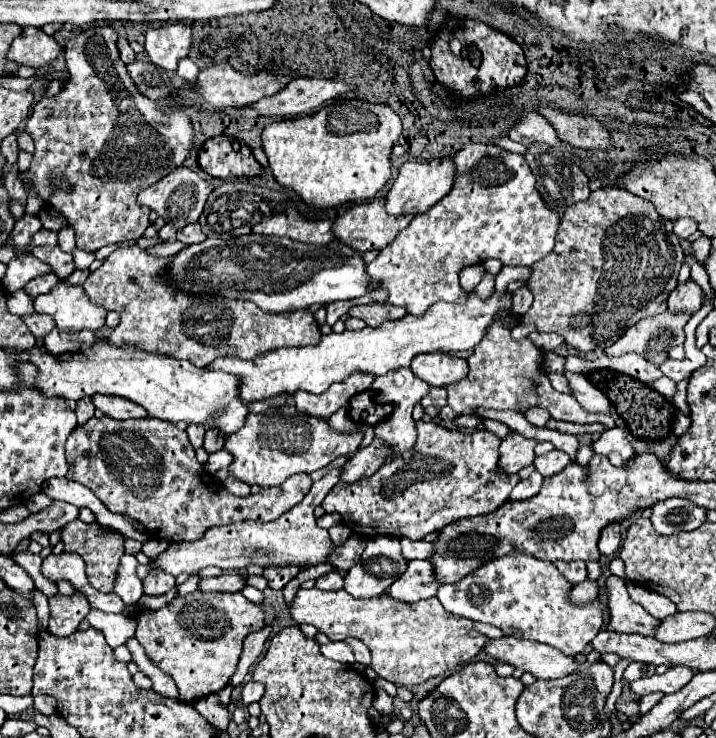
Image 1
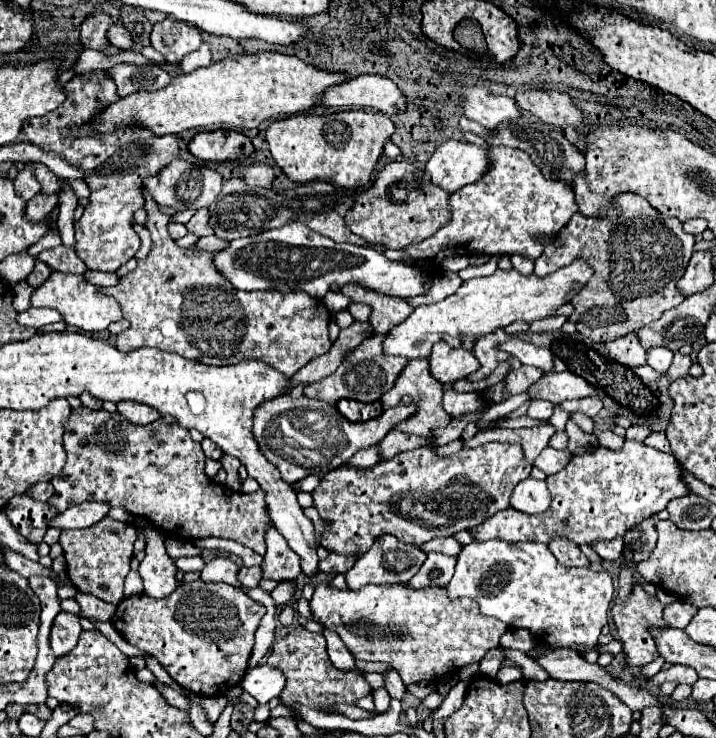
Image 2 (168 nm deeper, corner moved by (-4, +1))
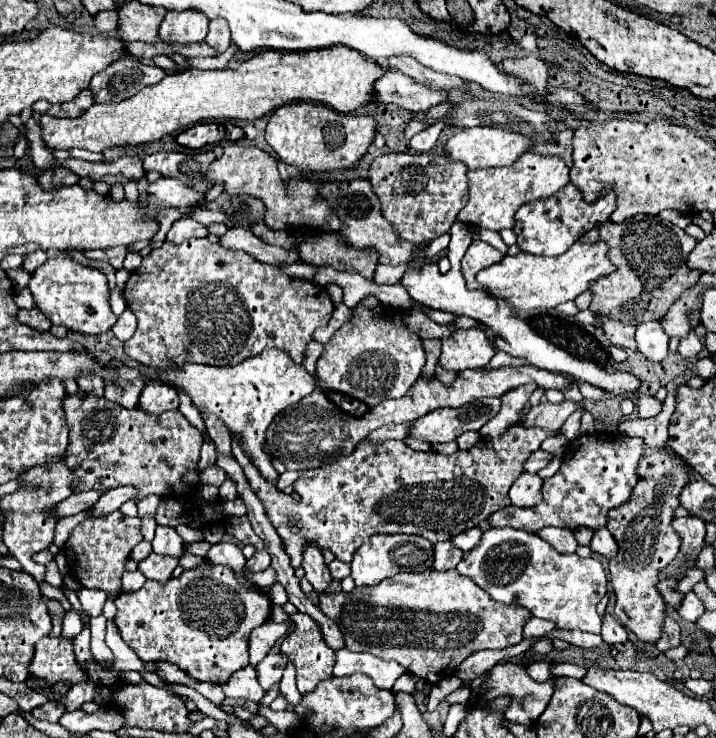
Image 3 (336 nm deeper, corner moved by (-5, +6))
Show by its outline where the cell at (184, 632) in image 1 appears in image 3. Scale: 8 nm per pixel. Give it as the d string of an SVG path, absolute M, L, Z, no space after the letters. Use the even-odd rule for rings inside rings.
M202 563L196 569L184 571L178 579L170 579L168 583L146 581L140 591L120 593L114 603L118 607L114 623L118 625L126 645L130 645L142 661L174 663L190 677L214 685L224 685L232 673L248 665L250 631L270 619L270 599L262 591L242 587L236 581L232 569L210 563Z

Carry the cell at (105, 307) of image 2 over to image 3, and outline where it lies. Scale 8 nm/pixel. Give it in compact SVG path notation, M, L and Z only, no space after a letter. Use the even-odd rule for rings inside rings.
M64 251L52 253L48 261L32 273L28 289L32 291L36 307L42 309L46 317L50 317L54 325L64 325L70 331L100 335L118 321L110 309L110 289L104 273L72 261Z

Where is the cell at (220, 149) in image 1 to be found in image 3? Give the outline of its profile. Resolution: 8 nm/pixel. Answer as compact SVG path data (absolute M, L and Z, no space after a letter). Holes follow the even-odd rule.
M200 123L178 135L178 143L188 149L200 149L204 145L216 145L222 141L238 141L244 139L244 131L232 123Z

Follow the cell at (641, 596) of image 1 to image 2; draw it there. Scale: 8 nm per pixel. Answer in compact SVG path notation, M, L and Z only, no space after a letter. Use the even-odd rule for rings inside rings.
M677 600L669 606L665 606L665 620L673 628L685 628L695 614L697 614L697 608L689 602L683 602L683 600Z

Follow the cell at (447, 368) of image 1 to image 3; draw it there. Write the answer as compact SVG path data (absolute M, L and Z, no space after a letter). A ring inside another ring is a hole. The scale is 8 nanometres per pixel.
M456 329L448 339L442 339L440 365L450 371L482 369L490 363L496 349L488 343L484 329Z

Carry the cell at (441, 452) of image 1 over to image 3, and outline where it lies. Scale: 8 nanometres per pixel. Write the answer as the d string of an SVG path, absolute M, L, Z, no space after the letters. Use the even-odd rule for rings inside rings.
M512 425L504 435L482 439L472 449L452 455L420 453L404 441L386 441L382 445L362 441L352 455L302 471L294 483L300 501L268 485L236 441L232 441L232 453L244 469L252 491L260 497L272 527L280 533L290 565L298 569L304 541L330 549L340 561L350 563L356 549L376 533L408 533L438 543L476 527L494 511L510 505L510 485L524 473L524 461L546 437L550 435L542 429Z

